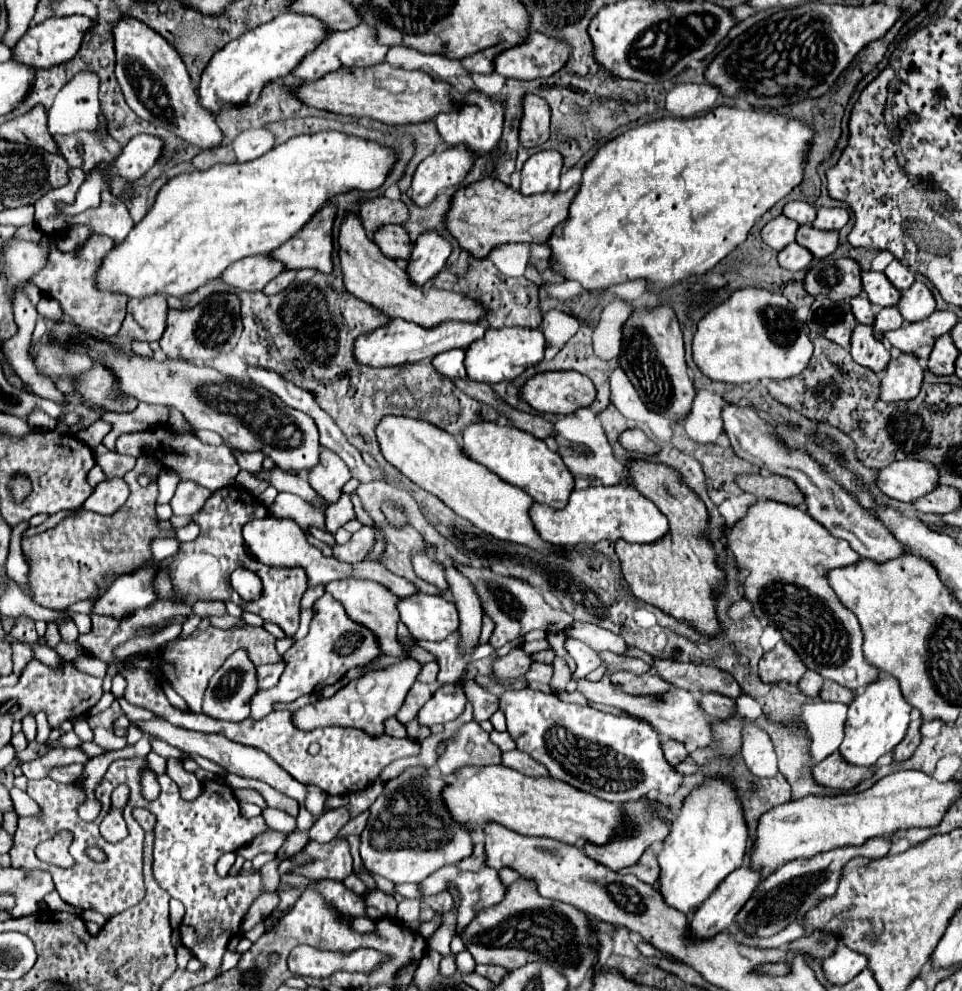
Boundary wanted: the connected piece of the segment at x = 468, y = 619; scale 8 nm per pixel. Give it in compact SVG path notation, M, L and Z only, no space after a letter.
M454 561L446 563L446 577L456 597L456 607L460 613L460 635L462 635L460 645L464 651L470 651L478 645L476 641L482 625L482 609L472 583L462 573L458 573L454 565L456 565Z

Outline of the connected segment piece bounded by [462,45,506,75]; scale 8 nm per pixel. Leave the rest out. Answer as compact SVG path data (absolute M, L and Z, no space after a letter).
M494 45L490 49L484 49L484 51L478 51L466 59L462 59L462 65L468 73L492 73L494 71L494 57L498 53L502 53L506 49L506 45Z

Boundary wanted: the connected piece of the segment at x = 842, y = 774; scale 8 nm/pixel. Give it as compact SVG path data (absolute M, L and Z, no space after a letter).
M836 751L830 757L826 757L824 761L814 765L812 777L822 787L848 791L848 789L854 789L858 785L858 781L870 779L870 775L874 771L876 771L874 767L850 767L850 763L846 763L842 759L842 755Z

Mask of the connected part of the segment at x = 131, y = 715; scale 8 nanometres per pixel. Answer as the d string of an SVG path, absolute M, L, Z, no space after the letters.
M116 698L116 700L119 702L122 710L124 711L125 715L131 720L150 720L150 719L158 719L159 717L154 715L152 712L142 708L137 707L132 704L130 704L126 699L122 698Z

